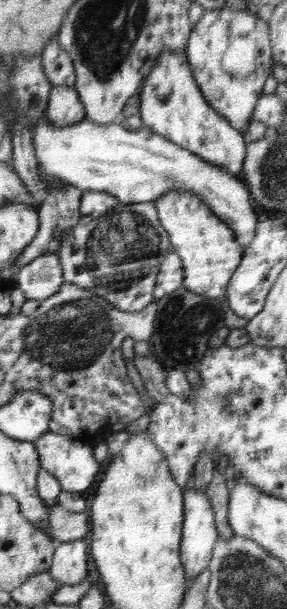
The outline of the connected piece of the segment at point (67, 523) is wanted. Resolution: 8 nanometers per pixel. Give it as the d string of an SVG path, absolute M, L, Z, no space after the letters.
M58 503L47 505L47 509L47 520L43 521L41 526L37 524L35 529L60 542L89 538L90 522L87 512L70 512Z

